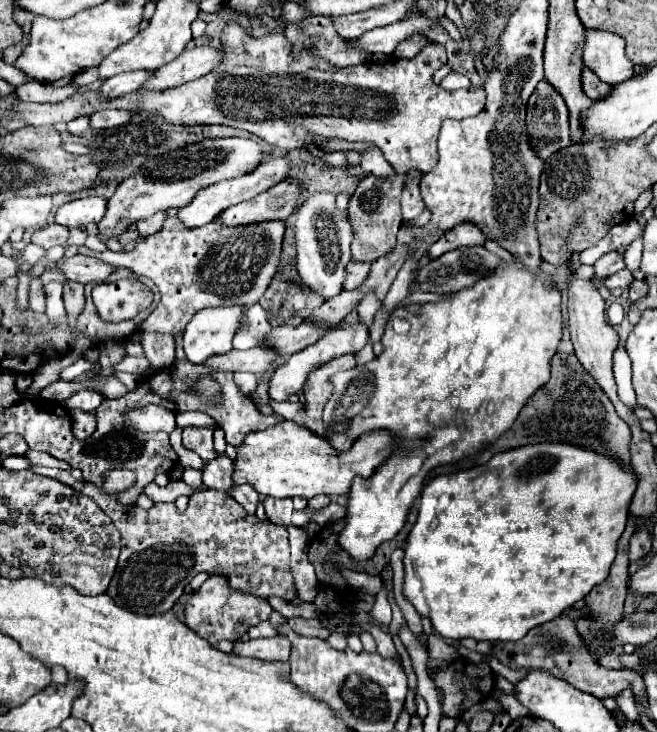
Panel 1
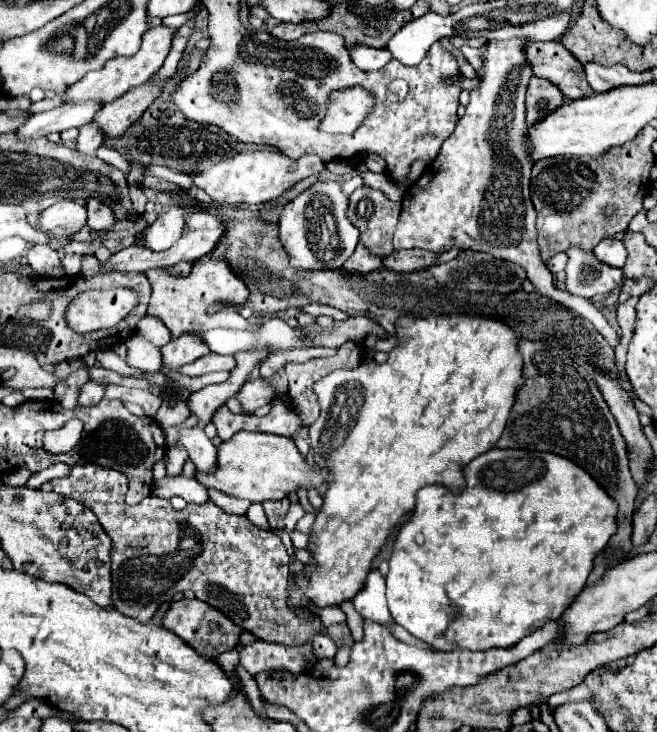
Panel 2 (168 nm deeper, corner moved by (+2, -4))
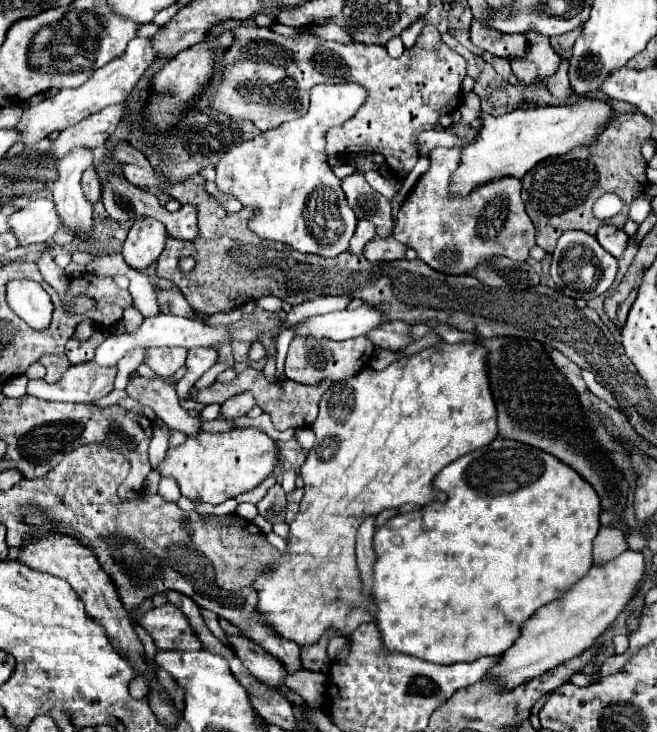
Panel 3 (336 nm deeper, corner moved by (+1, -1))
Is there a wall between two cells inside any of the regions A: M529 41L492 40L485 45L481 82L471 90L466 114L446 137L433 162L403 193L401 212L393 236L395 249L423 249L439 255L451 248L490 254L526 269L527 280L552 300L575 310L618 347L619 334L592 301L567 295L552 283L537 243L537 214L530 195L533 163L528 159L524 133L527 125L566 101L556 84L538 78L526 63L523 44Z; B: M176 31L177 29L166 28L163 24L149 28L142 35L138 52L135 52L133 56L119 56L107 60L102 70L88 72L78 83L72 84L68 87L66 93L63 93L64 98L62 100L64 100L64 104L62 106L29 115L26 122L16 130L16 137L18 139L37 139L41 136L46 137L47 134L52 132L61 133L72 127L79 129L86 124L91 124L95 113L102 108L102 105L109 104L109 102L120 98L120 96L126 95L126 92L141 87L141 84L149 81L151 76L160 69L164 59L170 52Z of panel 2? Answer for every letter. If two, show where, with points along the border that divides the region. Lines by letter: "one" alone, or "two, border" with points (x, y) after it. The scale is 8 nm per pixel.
A: two, border (533, 75), (527, 81), (524, 95), (524, 116), (527, 124)
B: two, border (64, 103), (94, 101), (103, 104)

